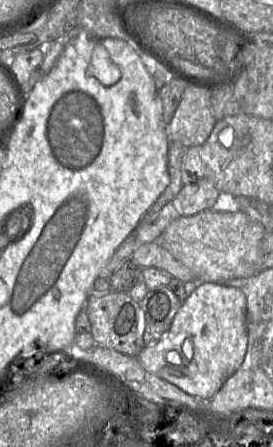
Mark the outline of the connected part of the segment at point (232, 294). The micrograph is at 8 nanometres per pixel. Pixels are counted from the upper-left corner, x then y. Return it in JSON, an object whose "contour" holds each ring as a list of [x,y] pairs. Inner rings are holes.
{"contour":[[[199,282],[193,293],[181,302],[167,332],[155,343],[145,346],[137,358],[148,372],[177,386],[187,394],[209,400],[227,377],[244,361],[248,344],[247,299],[237,287],[225,283]]]}

